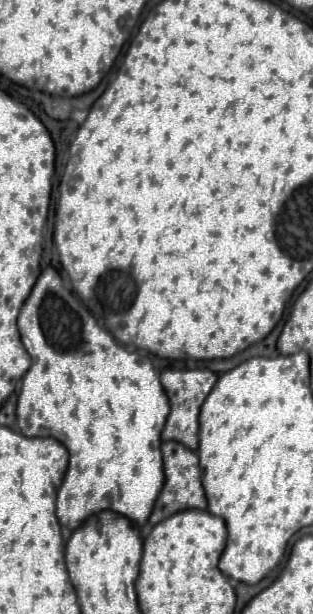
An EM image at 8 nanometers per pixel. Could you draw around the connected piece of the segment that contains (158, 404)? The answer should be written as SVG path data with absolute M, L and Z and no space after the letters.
M53 268L41 272L31 296L21 308L17 326L23 346L33 360L23 376L17 400L17 424L25 436L51 436L69 450L69 468L57 492L59 522L75 530L83 526L87 518L111 510L131 520L135 528L143 528L165 484L161 432L171 410L153 362L139 350L121 346L103 330L85 304L65 290L61 276Z

